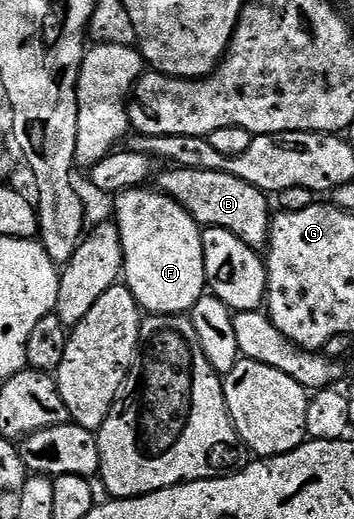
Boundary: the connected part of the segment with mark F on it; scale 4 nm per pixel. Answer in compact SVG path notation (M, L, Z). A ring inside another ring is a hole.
M151 187L125 189L114 198L115 216L122 249L121 277L127 289L135 296L140 310L151 315L183 315L196 305L207 289L203 235L201 227L187 212L162 191L154 193Z

